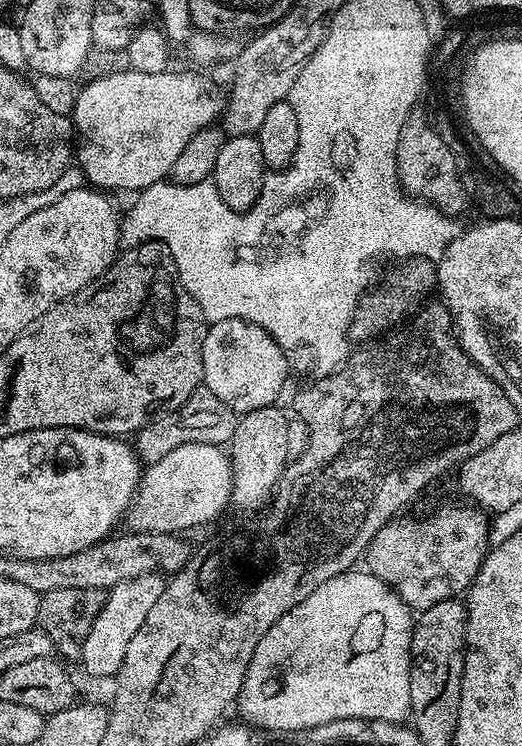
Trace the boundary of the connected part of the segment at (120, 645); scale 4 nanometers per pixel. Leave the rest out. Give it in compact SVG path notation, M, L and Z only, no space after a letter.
M153 574L123 580L118 586L107 589L102 610L94 620L94 626L90 626L90 634L86 634L86 642L80 647L78 657L79 663L84 663L84 668L90 675L115 677L116 671L122 666L122 658L129 649L130 640L141 629L154 602L162 598L165 587L165 577Z

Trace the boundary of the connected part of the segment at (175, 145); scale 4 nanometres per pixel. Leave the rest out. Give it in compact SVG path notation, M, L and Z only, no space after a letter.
M167 70L160 74L144 74L131 71L87 81L76 93L76 105L70 117L78 137L78 167L85 181L97 190L138 194L143 188L171 177L171 167L181 157L186 144L203 128L215 125L225 107L225 89L192 72Z

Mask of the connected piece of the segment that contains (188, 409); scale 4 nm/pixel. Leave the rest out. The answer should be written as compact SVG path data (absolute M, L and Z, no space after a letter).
M202 386L194 394L190 394L188 401L175 412L157 416L146 427L135 433L136 454L145 465L149 466L158 462L164 454L170 453L170 450L182 446L184 443L231 445L237 419L237 413L232 412L230 406L226 406L226 402L222 402L222 398L218 398L208 388Z

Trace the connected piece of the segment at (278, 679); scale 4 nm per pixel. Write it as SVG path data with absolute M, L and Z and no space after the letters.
M349 570L340 572L334 578L322 582L322 586L305 591L304 597L294 607L288 608L270 630L258 642L254 650L254 658L250 658L250 666L246 670L246 678L241 692L244 693L244 712L252 716L253 721L268 724L268 728L313 728L323 729L323 724L335 725L344 720L381 720L382 722L405 723L409 719L410 706L410 666L412 665L412 625L414 623L413 609L402 602L402 598L386 582L367 570Z

